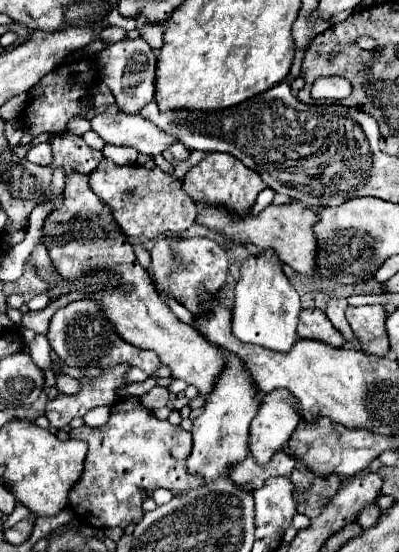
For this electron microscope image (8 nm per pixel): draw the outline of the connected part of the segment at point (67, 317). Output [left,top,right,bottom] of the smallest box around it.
[46,300,162,376]

